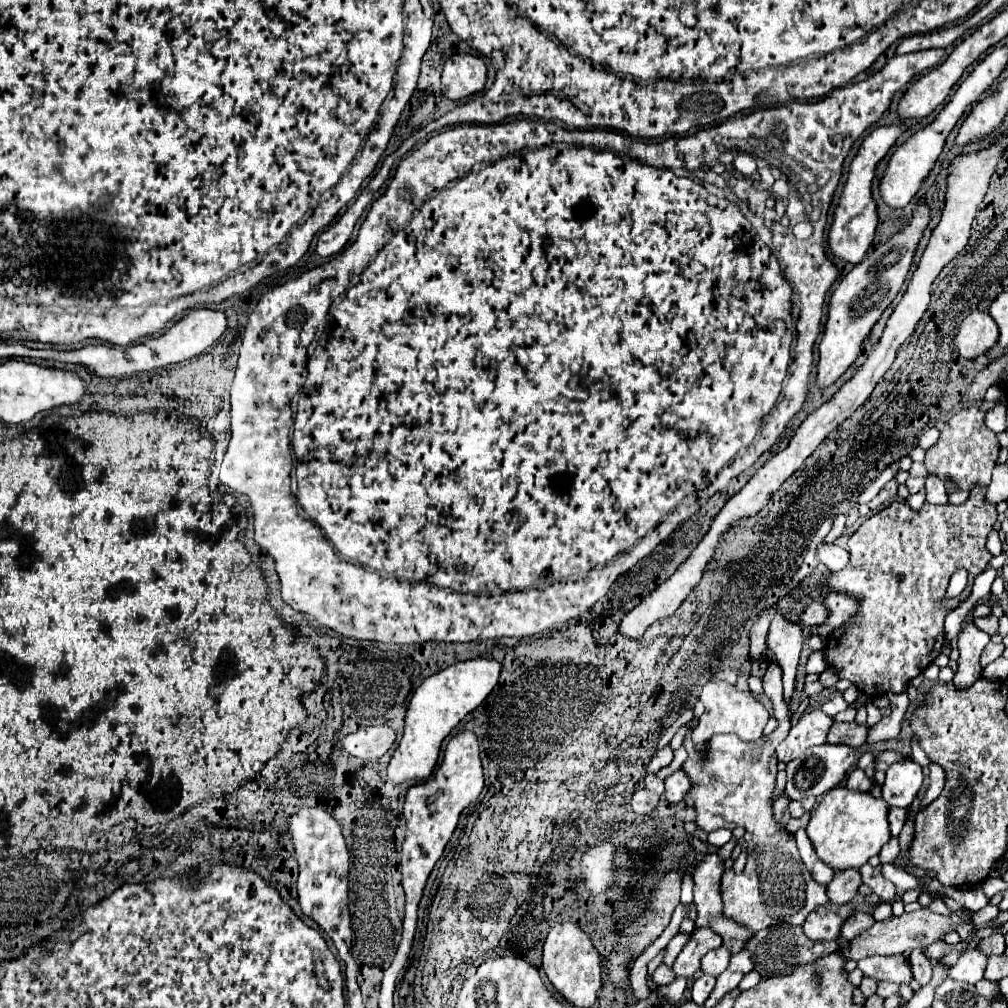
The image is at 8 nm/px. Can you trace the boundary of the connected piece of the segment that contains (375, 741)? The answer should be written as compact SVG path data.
M367 726L353 734L349 734L341 744L343 748L361 760L377 760L389 750L389 742L393 744L395 730L389 726Z

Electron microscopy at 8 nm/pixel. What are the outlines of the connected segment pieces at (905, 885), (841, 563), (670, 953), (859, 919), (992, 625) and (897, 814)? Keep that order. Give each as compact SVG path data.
M885 864L885 866L883 866L883 870L881 870L881 874L883 874L885 878L889 878L889 880L897 886L897 890L899 890L899 892L913 890L915 886L919 886L919 884L921 884L915 876L911 876L909 872L905 872L905 870L903 870L901 866L897 866L897 864Z
M819 542L817 546L817 558L821 564L825 564L831 572L843 570L849 562L849 552L843 548L837 548L835 544L827 544L827 542Z
M692 932L689 934L676 934L669 944L666 947L666 954L664 957L663 962L667 965L672 967L675 959L677 958L679 952L682 950L684 945L689 941L691 938Z
M855 912L853 916L847 918L847 922L841 928L841 938L845 940L853 940L859 932L865 932L867 928L871 928L875 924L875 918L871 914L865 912Z
M993 614L987 616L987 618L973 618L973 624L975 624L979 630L987 632L989 636L997 632L997 616L993 616Z
M889 808L889 824L891 824L891 836L899 836L903 824L907 820L907 812L903 808Z

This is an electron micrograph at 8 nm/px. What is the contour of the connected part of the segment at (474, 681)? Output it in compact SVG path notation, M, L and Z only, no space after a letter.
M475 658L475 660L457 662L425 678L409 702L405 732L399 742L399 748L393 752L389 760L387 778L393 784L427 780L437 764L441 742L471 710L475 710L491 694L491 690L497 686L499 672L501 672L501 664L497 660Z

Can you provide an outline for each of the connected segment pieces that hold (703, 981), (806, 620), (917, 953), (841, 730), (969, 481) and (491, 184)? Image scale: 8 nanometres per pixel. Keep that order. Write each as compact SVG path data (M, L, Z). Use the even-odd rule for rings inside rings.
M703 974L701 978L697 978L697 980L693 982L693 988L691 988L693 1002L695 1002L695 1004L703 1004L703 1002L709 998L713 986L715 986L715 978L713 978L713 976L705 976L705 974Z
M813 602L809 604L801 614L799 614L799 624L809 628L809 626L815 626L815 624L821 624L825 618L827 618L827 608L821 604L821 602Z
M915 948L909 952L909 960L911 960L911 968L913 968L913 976L915 980L925 986L931 980L931 970L933 970L933 962L925 956L925 952L921 948Z
M833 722L827 742L831 744L847 744L847 746L861 746L867 742L867 726L857 722Z
M969 406L957 412L945 424L945 428L941 430L939 442L931 446L925 456L925 466L929 474L937 474L941 480L949 476L963 490L969 490L973 484L987 486L991 482L991 472L999 456L999 442L997 442L995 432L985 426L983 418L985 418L985 412L979 410L979 406Z
M931 48L931 50L921 50L921 52L911 52L905 56L893 56L887 66L883 70L879 70L877 74L873 74L869 80L857 82L853 86L845 86L845 88L837 88L833 90L829 96L825 96L825 100L819 102L798 102L793 101L790 104L781 106L768 107L754 110L747 116L740 119L739 126L730 126L730 118L725 120L723 124L717 126L715 130L715 142L717 144L727 144L727 148L739 148L739 146L759 146L761 150L755 154L767 154L767 158L763 158L769 166L781 166L781 172L787 174L791 178L793 184L797 186L807 186L813 184L817 188L817 206L821 208L821 216L817 222L813 222L813 234L807 240L797 240L793 234L793 226L785 226L781 230L771 232L773 234L773 252L778 260L775 260L773 252L761 242L761 238L753 232L751 224L747 222L747 218L739 212L739 208L733 202L723 202L723 198L717 198L713 194L709 194L705 190L703 184L697 184L689 178L677 178L667 166L659 166L659 150L661 144L647 144L641 140L629 140L627 134L619 134L619 132L609 132L609 130L565 130L563 126L557 126L553 122L541 122L541 120L511 120L511 122L501 122L501 124L481 125L480 124L459 124L450 127L443 132L439 132L437 136L433 136L431 140L427 140L421 148L413 150L407 158L401 160L401 164L397 166L395 178L391 180L391 184L387 186L385 194L381 198L375 200L375 204L371 206L365 222L361 224L361 230L357 234L357 240L345 252L341 252L339 256L334 256L323 266L317 266L309 272L305 272L301 278L291 280L283 286L275 286L273 290L269 290L267 294L261 296L257 308L253 310L253 314L249 316L249 322L245 326L243 332L243 344L241 344L241 352L239 352L239 362L237 362L237 370L235 370L235 380L231 386L231 442L227 448L227 454L223 458L223 462L227 462L227 468L221 468L219 480L229 486L233 492L241 492L249 498L251 506L253 506L253 518L255 518L255 542L261 548L327 548L327 552L323 552L323 560L319 560L319 556L315 556L315 560L311 560L311 568L295 568L295 572L291 572L291 576L279 576L281 578L281 596L283 600L295 608L297 612L309 614L311 618L315 618L319 624L343 634L343 636L351 636L357 640L375 640L375 642L393 642L393 644L409 644L409 642L425 642L425 640L441 640L441 642L473 642L473 640L487 640L487 638L501 638L501 636L533 636L553 630L561 624L567 623L567 620L575 618L577 614L585 612L587 608L591 608L599 598L603 598L607 594L607 590L611 588L615 580L625 572L628 572L645 556L649 556L655 548L663 540L667 540L675 531L683 520L687 520L707 498L711 498L715 492L723 490L733 476L737 476L743 468L749 468L765 450L771 448L771 444L779 438L779 434L783 432L785 424L791 420L793 414L797 414L805 402L805 394L809 390L809 374L811 374L811 352L813 352L813 344L815 338L819 334L819 322L821 322L821 310L823 310L823 300L827 290L831 288L831 284L837 278L837 268L833 266L833 262L825 256L825 246L823 246L823 230L825 230L825 216L827 216L827 208L831 204L833 192L839 184L841 178L841 166L843 160L847 158L853 142L873 124L881 118L881 114L889 108L893 94L903 88L913 76L935 68L945 56L945 50L941 48ZM743 136L751 136L749 140L753 140L751 144L743 144ZM793 290L799 296L799 290L809 292L807 296L807 318L811 318L811 324L805 326L805 334L797 332L797 340L793 344L793 352L791 352L791 342L793 342L793 302L791 302L791 294ZM303 386L303 392L299 396L299 406L297 406L297 416L295 416L295 424L293 424L293 412L291 412L291 398L293 394ZM293 424L293 450L295 456L299 458L299 464L296 466L295 477L299 488L297 488L297 498L291 494L289 488L289 474L291 474L291 440L289 440L289 428ZM297 500L303 506L303 510L307 512L307 516L313 520L303 520L299 516L299 508L297 508Z

